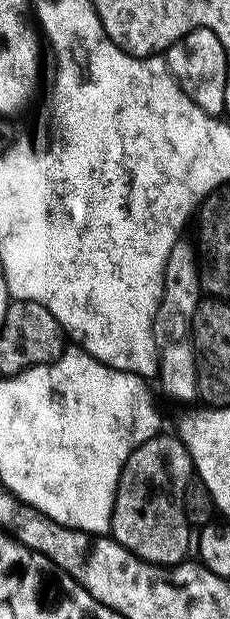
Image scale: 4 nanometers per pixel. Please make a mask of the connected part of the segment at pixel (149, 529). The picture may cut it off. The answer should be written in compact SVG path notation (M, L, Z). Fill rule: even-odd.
M160 433L145 441L125 461L111 506L110 538L156 567L172 568L188 558L193 528L185 517L185 489L193 482L193 460L182 438Z

